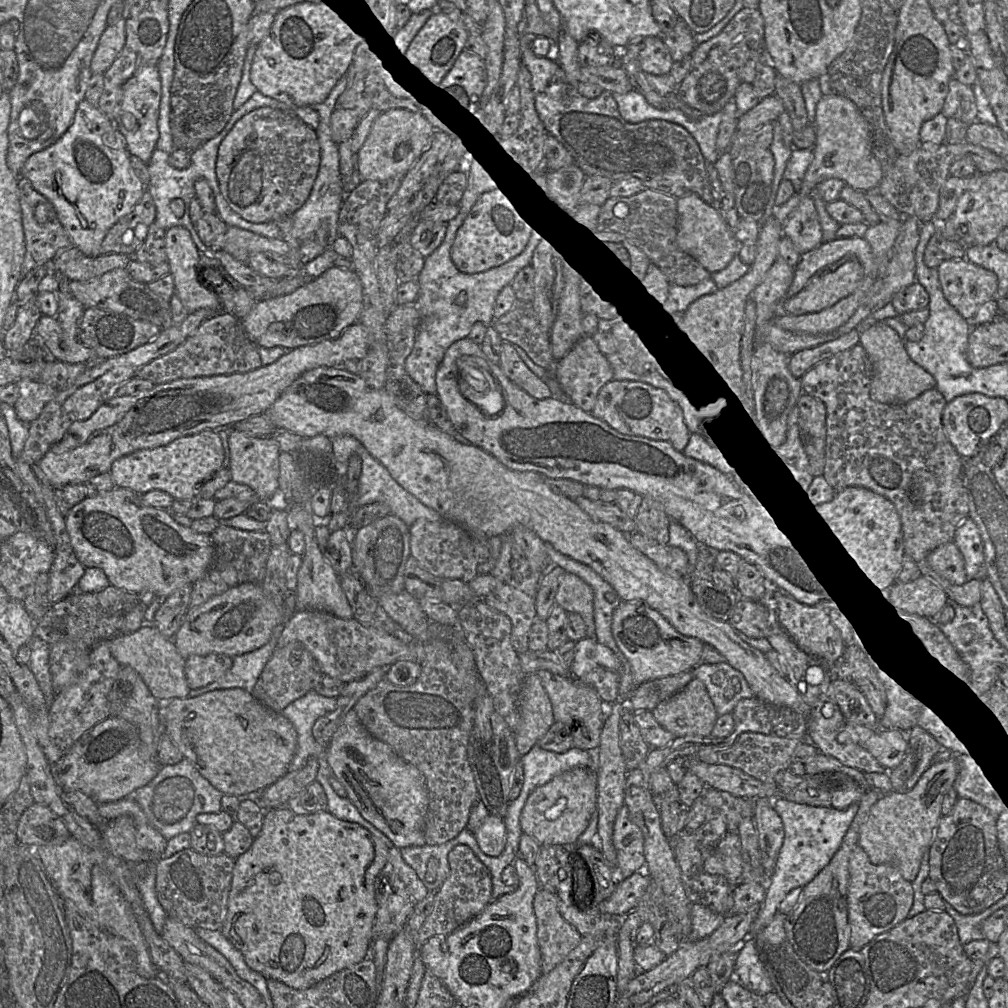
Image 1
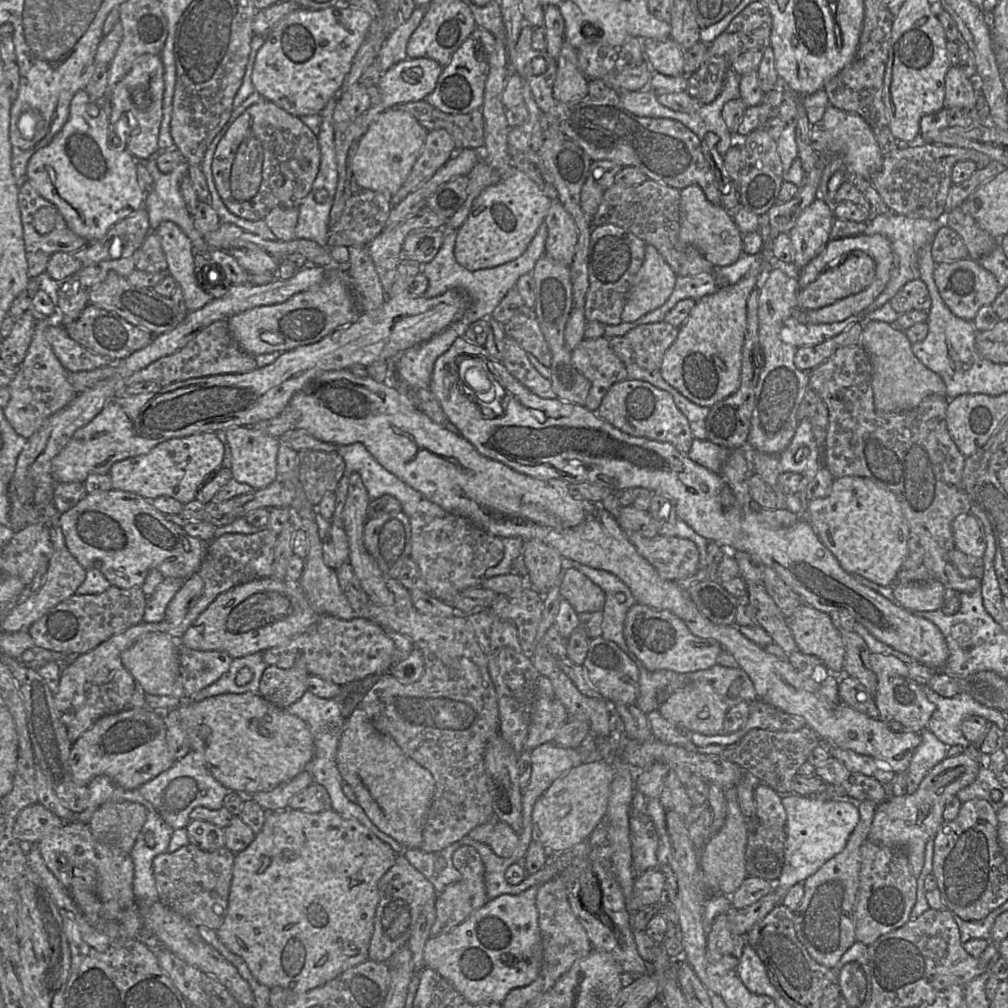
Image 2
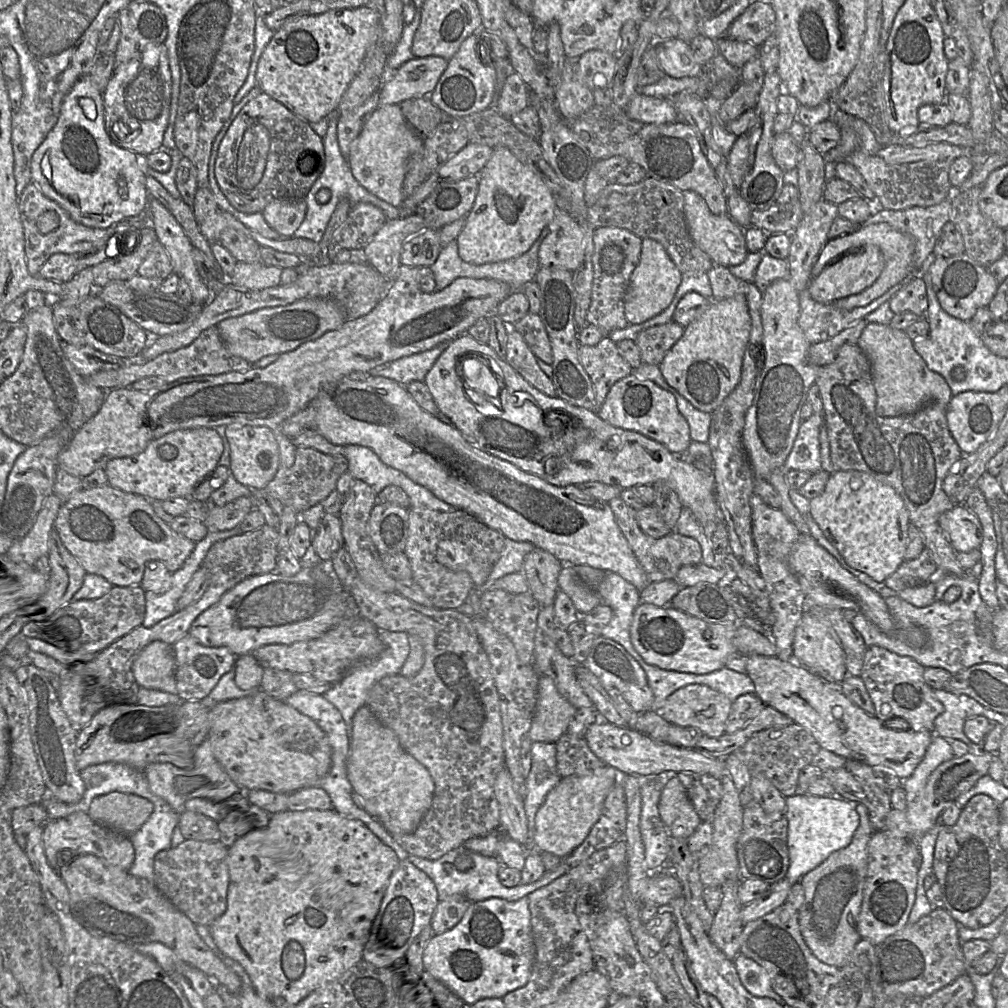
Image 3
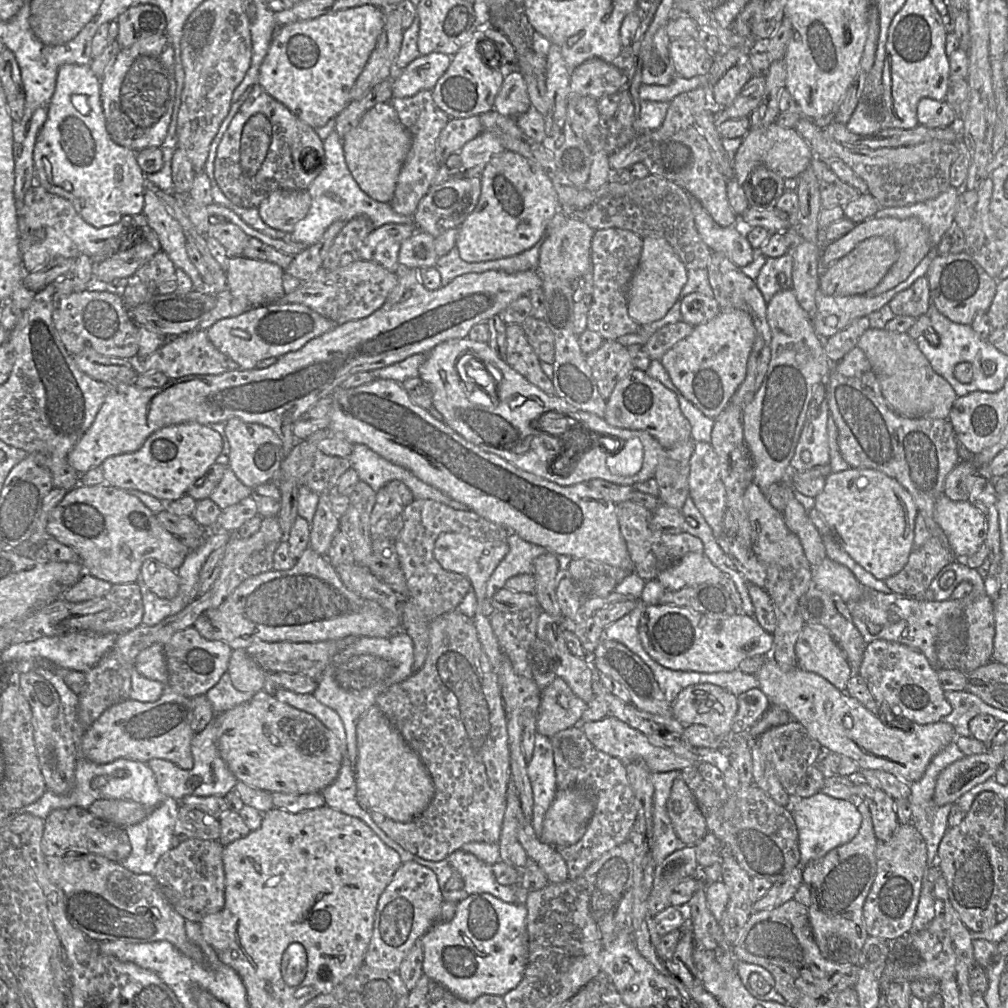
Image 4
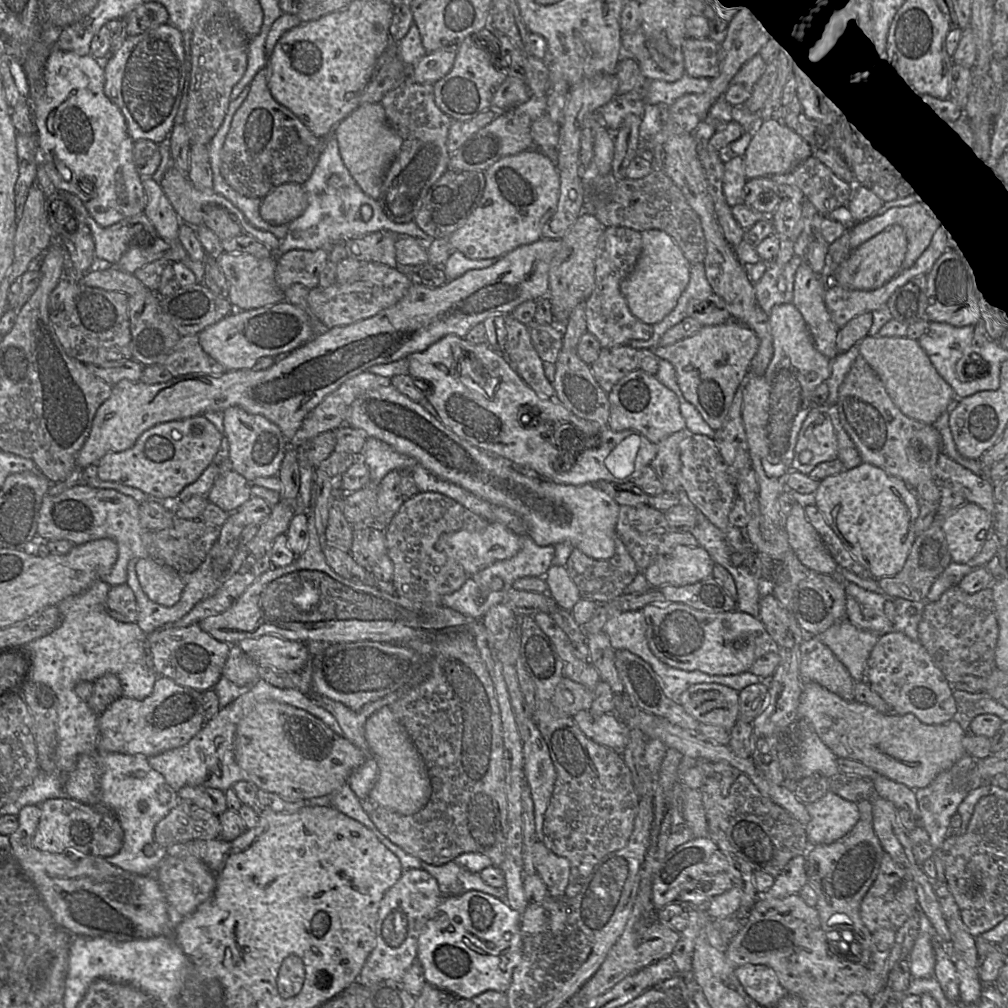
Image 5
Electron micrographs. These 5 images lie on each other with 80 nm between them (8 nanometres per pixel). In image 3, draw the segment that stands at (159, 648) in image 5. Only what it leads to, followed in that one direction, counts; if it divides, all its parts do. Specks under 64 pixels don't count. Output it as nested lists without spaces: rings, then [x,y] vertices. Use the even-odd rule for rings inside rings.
[[[189,634],[172,645],[175,658],[177,695],[182,701],[201,701],[218,683],[219,679],[235,665],[235,656],[227,647],[206,647]]]

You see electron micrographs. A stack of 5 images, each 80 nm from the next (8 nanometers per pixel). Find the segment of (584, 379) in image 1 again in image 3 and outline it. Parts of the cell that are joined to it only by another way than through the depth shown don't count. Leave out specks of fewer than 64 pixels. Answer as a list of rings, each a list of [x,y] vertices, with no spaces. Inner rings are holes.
[[[605,335],[596,345],[581,345],[579,361],[590,376],[597,404],[601,405],[610,388],[633,372],[633,367],[620,354],[617,344]]]

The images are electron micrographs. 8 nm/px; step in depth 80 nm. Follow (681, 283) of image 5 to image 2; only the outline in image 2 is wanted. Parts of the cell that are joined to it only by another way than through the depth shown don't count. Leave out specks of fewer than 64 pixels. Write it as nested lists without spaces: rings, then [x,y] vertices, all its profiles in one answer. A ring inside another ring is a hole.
[[[646,245],[643,263],[628,291],[622,322],[633,322],[661,307],[672,294],[677,275],[655,247]]]

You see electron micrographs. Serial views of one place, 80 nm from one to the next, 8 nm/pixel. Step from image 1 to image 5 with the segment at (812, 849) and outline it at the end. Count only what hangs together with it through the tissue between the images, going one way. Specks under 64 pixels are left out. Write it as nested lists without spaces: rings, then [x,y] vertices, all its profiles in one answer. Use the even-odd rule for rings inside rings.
[[[828,790],[822,798],[805,804],[810,816],[805,826],[810,847],[831,844],[846,835],[859,820],[858,803]]]

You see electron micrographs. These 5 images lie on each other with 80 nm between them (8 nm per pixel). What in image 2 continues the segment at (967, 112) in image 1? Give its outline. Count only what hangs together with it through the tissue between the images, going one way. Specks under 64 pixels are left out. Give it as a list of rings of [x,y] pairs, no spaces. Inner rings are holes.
[[[951,66],[945,76],[945,108],[961,108],[975,112],[977,94],[972,80],[967,78],[958,66]]]

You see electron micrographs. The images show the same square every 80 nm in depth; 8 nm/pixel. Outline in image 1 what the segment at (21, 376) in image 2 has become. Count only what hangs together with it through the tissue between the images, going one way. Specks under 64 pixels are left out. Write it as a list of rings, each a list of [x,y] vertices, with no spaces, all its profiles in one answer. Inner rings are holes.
[[[22,379],[16,385],[19,396],[13,407],[18,419],[27,424],[34,421],[58,393],[53,387],[30,379]]]

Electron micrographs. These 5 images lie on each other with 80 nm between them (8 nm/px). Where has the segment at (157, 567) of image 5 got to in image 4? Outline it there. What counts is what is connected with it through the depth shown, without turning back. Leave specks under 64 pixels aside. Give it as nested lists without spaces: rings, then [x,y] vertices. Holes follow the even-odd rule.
[[[155,559],[144,561],[140,576],[146,587],[159,598],[172,599],[178,593],[180,580],[177,571],[160,561]]]

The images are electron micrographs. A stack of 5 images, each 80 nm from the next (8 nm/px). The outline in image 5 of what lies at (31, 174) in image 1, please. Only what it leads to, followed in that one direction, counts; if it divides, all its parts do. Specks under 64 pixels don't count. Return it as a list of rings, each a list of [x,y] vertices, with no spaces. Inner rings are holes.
[[[53,50],[45,62],[44,67],[45,92],[41,98],[29,99],[32,118],[36,128],[37,145],[39,150],[39,164],[41,164],[52,184],[57,190],[67,191],[77,196],[93,219],[101,227],[109,227],[125,218],[142,214],[146,207],[146,196],[142,184],[143,177],[138,173],[133,159],[134,141],[128,134],[126,120],[120,109],[105,95],[105,72],[102,61],[91,55],[79,56],[73,52]]]

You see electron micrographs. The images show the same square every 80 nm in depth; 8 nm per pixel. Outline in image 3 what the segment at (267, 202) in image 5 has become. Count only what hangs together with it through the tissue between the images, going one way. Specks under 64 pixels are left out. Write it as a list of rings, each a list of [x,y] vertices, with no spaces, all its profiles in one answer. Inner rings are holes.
[[[281,198],[270,202],[262,211],[267,224],[283,238],[291,238],[305,219],[305,199]]]

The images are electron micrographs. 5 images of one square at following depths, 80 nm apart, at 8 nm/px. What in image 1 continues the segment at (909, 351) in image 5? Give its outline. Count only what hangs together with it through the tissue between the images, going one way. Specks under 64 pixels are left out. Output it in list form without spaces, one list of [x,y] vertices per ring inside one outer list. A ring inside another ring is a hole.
[[[877,321],[863,330],[859,335],[859,344],[865,349],[872,365],[870,397],[874,401],[900,405],[936,387],[934,377],[909,357],[905,349],[905,341],[883,322]]]

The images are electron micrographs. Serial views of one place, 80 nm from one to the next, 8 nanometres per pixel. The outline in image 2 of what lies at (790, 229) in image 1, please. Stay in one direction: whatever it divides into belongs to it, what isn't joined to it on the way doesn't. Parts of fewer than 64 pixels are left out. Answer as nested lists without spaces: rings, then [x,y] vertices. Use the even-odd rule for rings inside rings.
[[[818,198],[801,213],[788,233],[794,249],[794,259],[788,270],[798,274],[819,254],[830,240],[834,219],[833,205]]]

